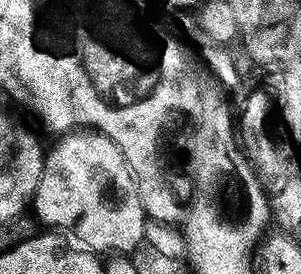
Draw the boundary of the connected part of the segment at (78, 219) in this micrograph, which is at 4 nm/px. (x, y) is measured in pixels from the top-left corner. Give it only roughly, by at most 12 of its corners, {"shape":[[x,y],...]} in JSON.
{"shape":[[104,133],[44,155],[34,213],[93,255],[132,255],[146,214]]}

